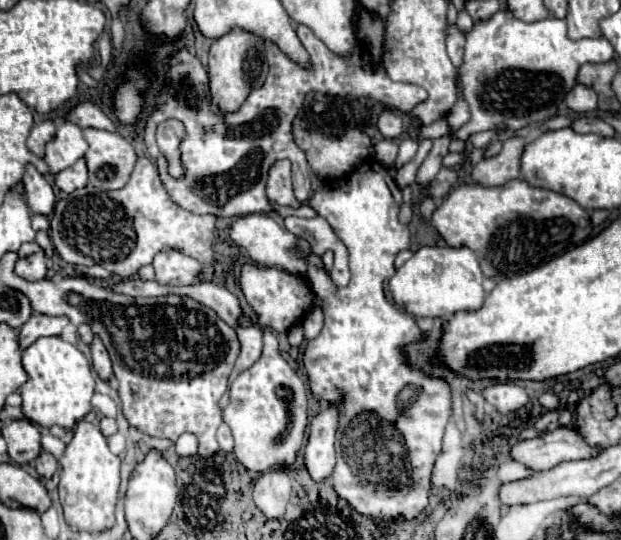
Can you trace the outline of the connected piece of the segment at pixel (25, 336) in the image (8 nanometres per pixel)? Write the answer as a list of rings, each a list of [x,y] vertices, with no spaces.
[[[33,313],[31,319],[19,329],[19,347],[27,349],[39,337],[61,335],[61,329],[67,323],[69,323],[69,319],[63,319],[63,317],[47,317],[41,313]]]

